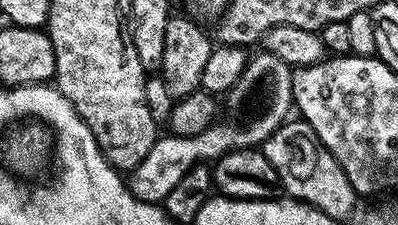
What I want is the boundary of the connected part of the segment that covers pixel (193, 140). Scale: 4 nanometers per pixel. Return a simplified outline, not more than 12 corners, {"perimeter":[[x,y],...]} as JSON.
{"perimeter":[[263,50],[197,136],[161,135],[126,183],[160,204],[182,174],[263,145],[294,108],[293,69]]}

